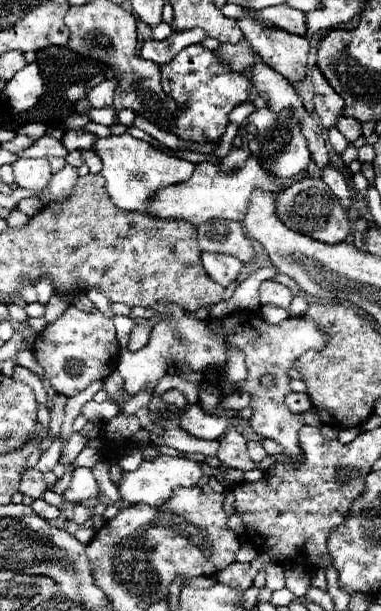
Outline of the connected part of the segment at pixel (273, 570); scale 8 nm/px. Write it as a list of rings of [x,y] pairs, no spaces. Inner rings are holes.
[[[269,564],[265,568],[265,572],[267,572],[267,588],[269,590],[285,588],[285,576],[283,576],[283,566],[281,564]]]

